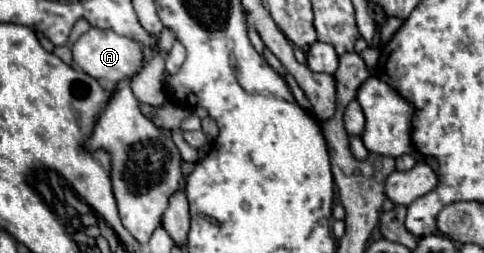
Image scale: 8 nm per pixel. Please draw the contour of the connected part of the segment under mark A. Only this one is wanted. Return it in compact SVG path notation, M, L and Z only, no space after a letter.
M90 28L88 32L84 32L74 44L72 44L72 58L76 62L76 66L80 70L84 70L88 76L100 80L108 80L112 84L116 84L118 80L132 76L136 72L142 70L142 50L140 44L134 42L132 38L126 36L118 36L112 30L102 30L102 28Z

